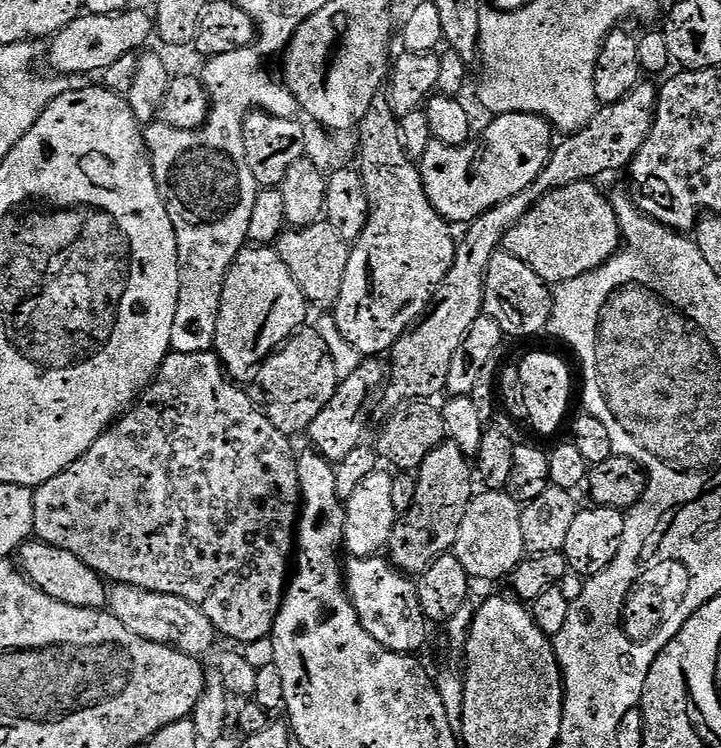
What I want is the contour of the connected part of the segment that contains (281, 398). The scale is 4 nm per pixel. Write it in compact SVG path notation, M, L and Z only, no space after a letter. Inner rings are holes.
M301 330L284 345L283 348L272 353L255 373L255 383L260 383L260 400L264 416L273 424L281 434L289 438L296 438L296 435L307 433L309 426L326 410L330 398L338 390L342 377L334 366L334 358L330 358L330 350L326 342L315 330Z

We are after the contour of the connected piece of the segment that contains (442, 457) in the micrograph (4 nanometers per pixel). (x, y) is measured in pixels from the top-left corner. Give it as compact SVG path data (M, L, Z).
M439 444L425 458L416 476L414 506L410 506L410 510L397 519L390 534L386 556L393 568L409 578L419 578L439 556L455 549L458 526L462 526L462 518L474 495L472 480L474 484L474 472L470 467L469 457L458 450L456 444Z

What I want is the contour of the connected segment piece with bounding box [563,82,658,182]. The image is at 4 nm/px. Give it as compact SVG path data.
M641 82L613 104L605 104L590 118L590 122L579 132L573 132L563 141L564 145L574 153L574 171L572 182L583 180L595 181L596 176L604 176L607 172L623 173L628 165L642 150L642 142L652 129L656 117L656 98L658 88L655 83Z

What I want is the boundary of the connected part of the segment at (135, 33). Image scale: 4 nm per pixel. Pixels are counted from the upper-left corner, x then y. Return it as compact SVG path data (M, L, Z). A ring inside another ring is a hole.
M125 10L117 14L117 16L90 16L81 14L76 17L74 22L70 22L61 32L56 33L51 41L52 49L48 52L48 60L53 64L55 71L60 74L69 74L80 76L83 72L103 73L104 69L110 66L110 62L118 62L118 58L122 58L122 54L130 54L137 50L143 49L148 39L154 36L154 20L151 15L148 16L144 12L132 12L133 10Z

